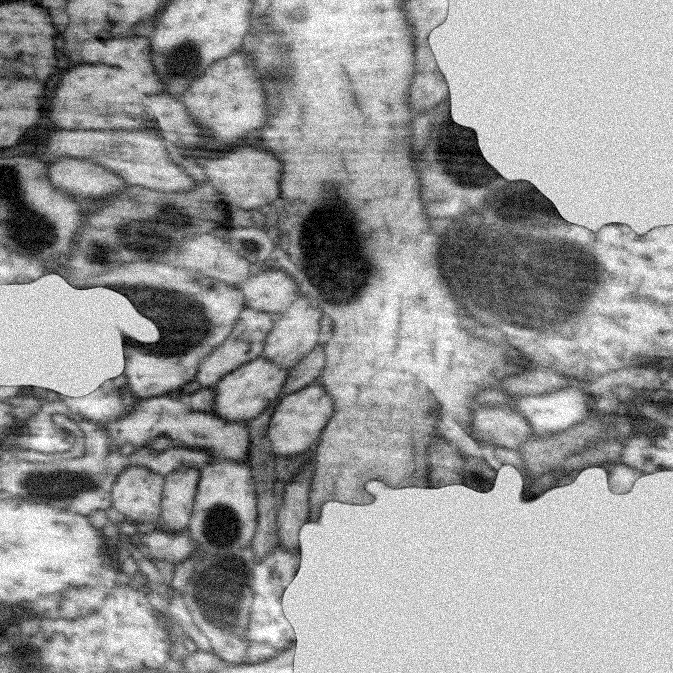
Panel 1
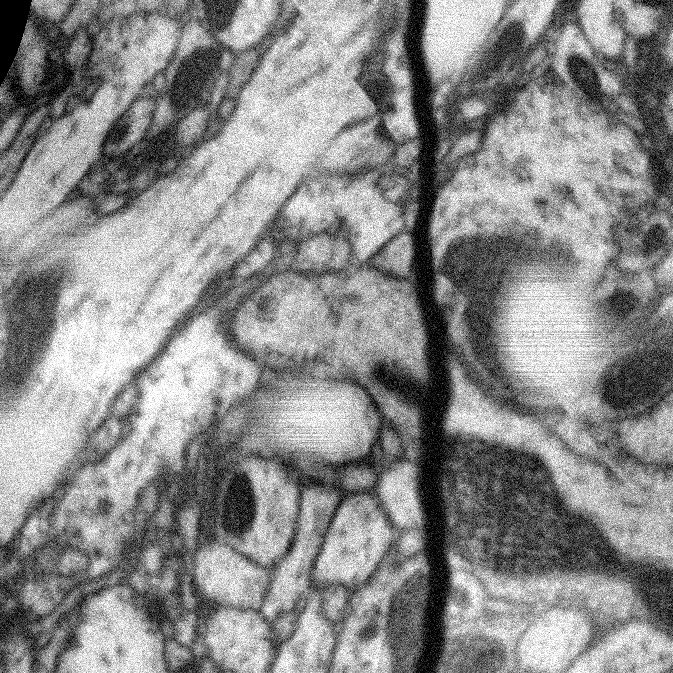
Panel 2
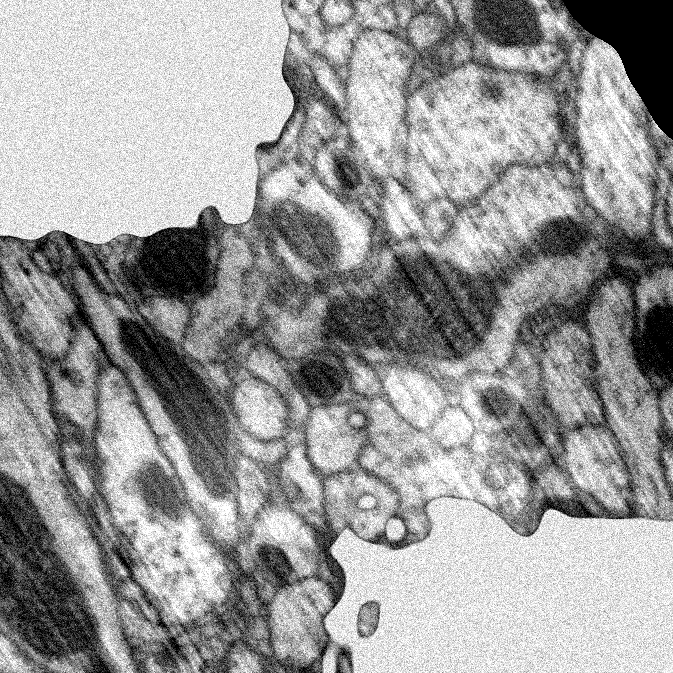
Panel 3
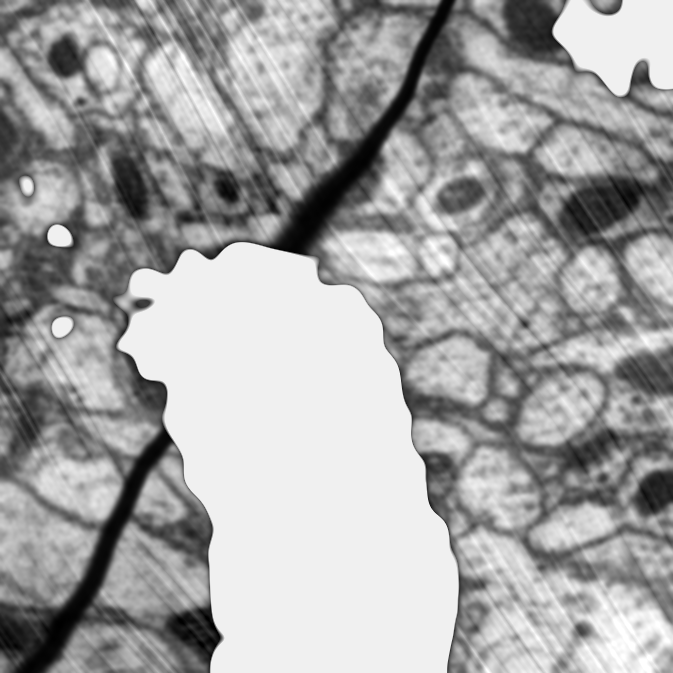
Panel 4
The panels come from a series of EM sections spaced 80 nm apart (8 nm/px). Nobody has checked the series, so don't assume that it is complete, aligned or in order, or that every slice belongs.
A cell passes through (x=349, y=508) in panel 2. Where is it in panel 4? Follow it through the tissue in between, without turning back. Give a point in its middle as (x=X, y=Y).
(x=453, y=368)

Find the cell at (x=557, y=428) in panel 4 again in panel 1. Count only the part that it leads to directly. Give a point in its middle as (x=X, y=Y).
(x=134, y=491)

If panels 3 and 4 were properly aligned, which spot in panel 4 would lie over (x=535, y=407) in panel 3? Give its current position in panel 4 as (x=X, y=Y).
(x=485, y=162)

